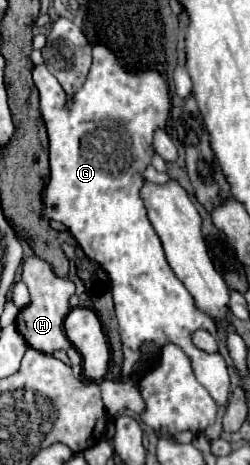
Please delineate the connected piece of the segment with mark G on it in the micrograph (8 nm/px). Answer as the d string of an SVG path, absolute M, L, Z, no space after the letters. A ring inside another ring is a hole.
M103 44L93 46L93 66L89 70L89 76L81 86L81 90L75 92L73 96L65 94L65 90L61 88L57 78L51 76L45 64L33 68L33 80L41 96L41 116L45 120L49 139L50 178L45 188L45 214L51 220L63 222L69 228L69 232L75 236L83 252L91 260L99 262L101 268L109 274L121 342L131 350L139 350L143 342L153 342L159 348L167 344L181 346L181 350L185 350L193 366L197 380L209 390L217 406L227 406L231 382L229 382L229 372L223 356L197 350L191 342L191 334L195 330L207 330L215 336L219 330L219 322L195 306L195 300L185 288L185 284L173 274L171 266L165 260L161 240L153 230L145 214L143 200L139 196L139 190L143 186L141 172L151 162L151 154L153 154L153 144L151 144L153 132L155 128L165 128L169 108L171 108L171 98L169 98L165 80L153 70L145 70L139 74L125 72L117 62L115 54ZM93 102L99 102L99 110L93 108Z

